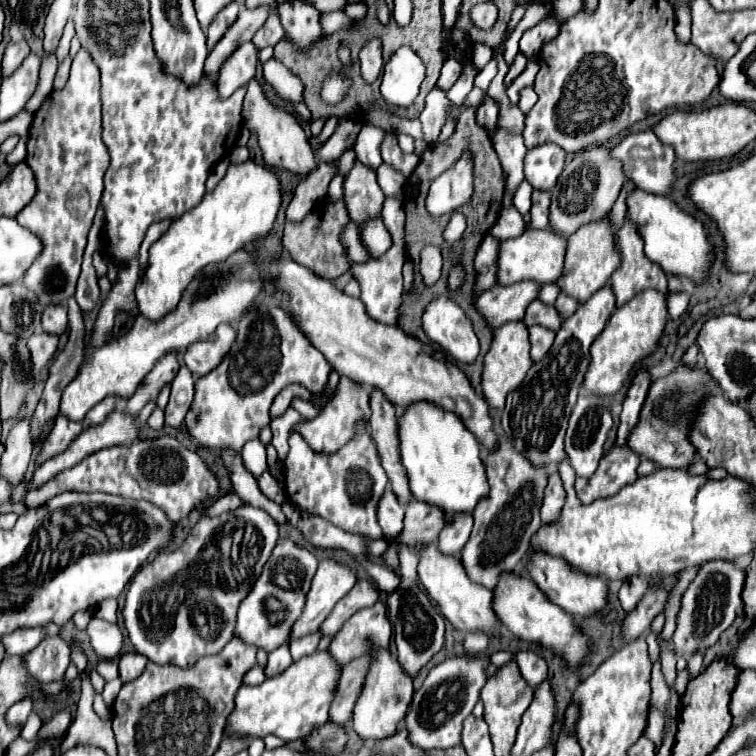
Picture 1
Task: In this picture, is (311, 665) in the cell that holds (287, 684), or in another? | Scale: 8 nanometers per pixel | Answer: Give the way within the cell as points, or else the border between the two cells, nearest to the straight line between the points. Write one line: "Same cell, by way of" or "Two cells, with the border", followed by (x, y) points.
Same cell, by way of (297, 673)

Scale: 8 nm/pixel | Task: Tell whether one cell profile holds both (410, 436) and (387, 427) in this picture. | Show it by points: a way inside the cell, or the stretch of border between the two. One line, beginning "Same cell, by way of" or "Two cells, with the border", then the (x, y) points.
Two cells, with the border (398, 421), (401, 460), (403, 466), (405, 467), (405, 470), (407, 471), (412, 497)

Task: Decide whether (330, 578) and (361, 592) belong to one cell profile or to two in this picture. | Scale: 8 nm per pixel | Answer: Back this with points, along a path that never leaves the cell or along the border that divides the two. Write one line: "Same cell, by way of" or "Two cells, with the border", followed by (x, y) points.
Two cells, with the border (319, 631), (325, 618), (341, 601), (341, 598), (344, 598), (349, 593), (349, 590), (353, 588), (357, 581)

